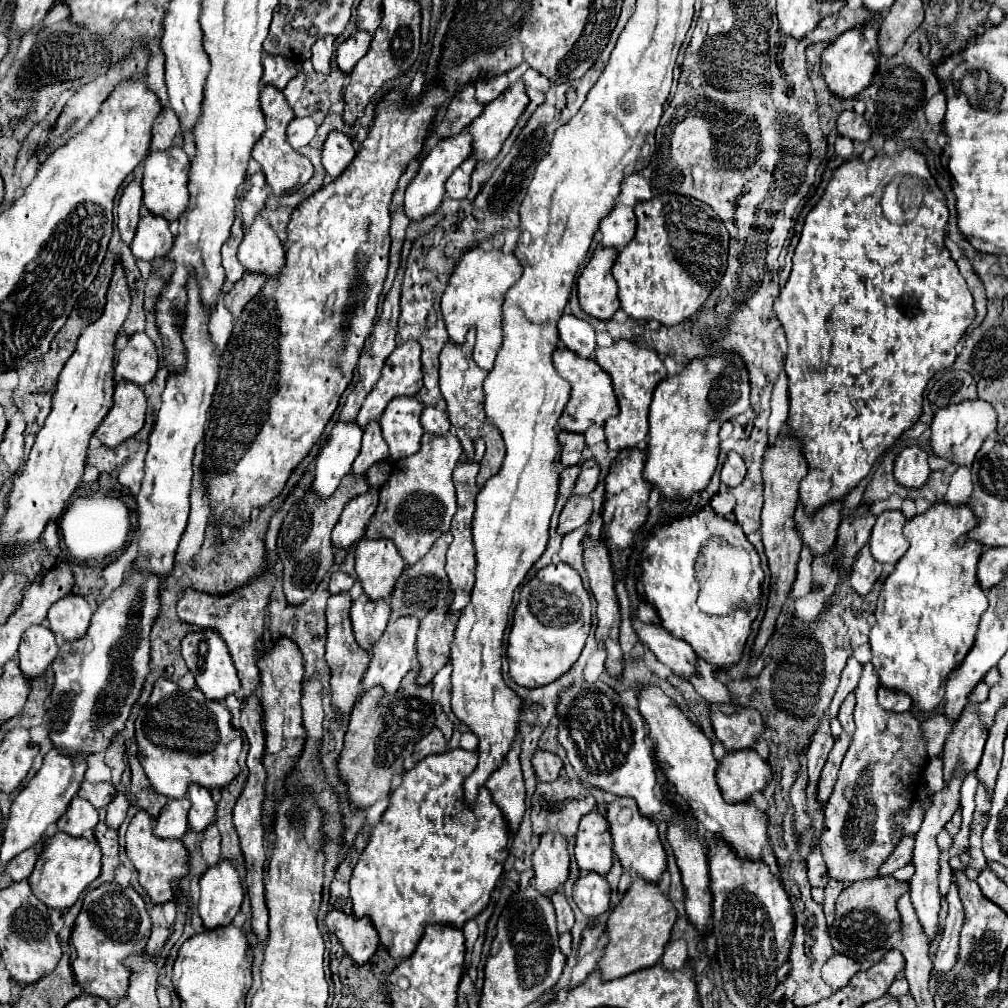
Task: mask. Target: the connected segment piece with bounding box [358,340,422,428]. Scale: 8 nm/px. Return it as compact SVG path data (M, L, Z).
M410 340L404 344L398 344L396 350L388 356L384 368L382 368L382 378L376 382L374 390L366 398L360 414L358 414L358 426L364 428L364 424L370 424L370 420L380 420L382 412L394 400L396 396L416 396L422 388L422 366L420 366L420 344Z

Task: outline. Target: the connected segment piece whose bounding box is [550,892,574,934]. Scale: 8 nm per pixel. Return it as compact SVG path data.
M554 892L554 896L550 896L554 908L556 908L556 918L558 918L558 932L564 934L566 930L572 928L574 924L574 914L572 914L572 908L564 896L564 892Z

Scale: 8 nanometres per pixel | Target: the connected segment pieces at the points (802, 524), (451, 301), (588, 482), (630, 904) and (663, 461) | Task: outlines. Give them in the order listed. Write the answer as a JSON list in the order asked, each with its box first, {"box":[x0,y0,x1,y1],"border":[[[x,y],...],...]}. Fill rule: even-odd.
[{"box":[796,502,840,556],"border":[[[832,502],[822,506],[812,518],[808,518],[798,504],[796,510],[796,530],[802,536],[802,542],[810,548],[812,556],[824,556],[836,544],[836,530],[840,526],[840,502]]]},{"box":[442,246,522,370],"border":[[[476,246],[460,258],[444,290],[442,316],[446,320],[450,340],[454,340],[456,344],[464,342],[466,332],[476,326],[476,346],[472,358],[484,370],[492,368],[498,346],[502,346],[502,300],[508,288],[520,280],[520,274],[522,264],[514,256],[514,252],[506,254],[498,248],[484,250],[482,246]]]},{"box":[574,460,600,496],"border":[[[586,460],[582,462],[582,472],[576,480],[576,486],[574,486],[574,494],[578,496],[588,496],[594,488],[596,488],[596,482],[598,482],[598,474],[600,474],[600,468],[594,460]]]},{"box":[598,876,678,980],"border":[[[636,876],[632,880],[632,886],[620,900],[620,904],[614,908],[614,912],[608,918],[608,946],[604,958],[598,962],[598,968],[602,972],[602,980],[622,978],[636,970],[654,966],[660,962],[664,954],[664,946],[670,940],[670,930],[676,922],[678,910],[674,908],[672,900],[662,894],[656,882],[642,880]]]},{"box":[644,352,750,498],"border":[[[722,352],[718,356],[706,356],[702,360],[690,360],[684,364],[684,370],[676,376],[664,378],[654,390],[654,400],[650,408],[650,442],[648,458],[644,466],[646,480],[664,492],[668,498],[688,498],[694,492],[700,492],[708,486],[720,452],[718,432],[722,424],[750,408],[750,378],[740,356],[734,352]]]}]

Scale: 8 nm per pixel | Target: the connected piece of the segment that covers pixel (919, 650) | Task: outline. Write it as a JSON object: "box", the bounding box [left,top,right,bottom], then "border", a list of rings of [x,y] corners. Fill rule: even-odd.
{"box":[870,502,988,712],"border":[[[942,502],[942,504],[934,504],[930,506],[924,514],[916,514],[914,518],[910,518],[904,526],[904,536],[908,538],[910,542],[910,548],[908,552],[900,558],[900,562],[896,564],[896,570],[884,580],[882,584],[882,592],[878,596],[878,604],[876,604],[876,624],[872,626],[870,630],[870,646],[872,646],[872,664],[874,664],[874,670],[880,678],[880,684],[884,688],[890,688],[890,690],[898,690],[898,692],[906,692],[910,698],[912,698],[912,708],[920,710],[920,712],[930,712],[934,710],[940,702],[942,702],[942,690],[944,690],[944,684],[948,680],[948,676],[962,664],[962,660],[966,658],[966,652],[970,652],[970,646],[974,646],[974,636],[978,632],[978,624],[980,624],[980,616],[982,612],[988,608],[988,598],[984,594],[984,590],[980,588],[978,584],[978,578],[976,578],[976,562],[982,554],[982,546],[978,542],[972,542],[972,540],[962,540],[962,536],[974,528],[976,524],[976,518],[972,514],[972,510],[968,506],[962,506],[962,508],[956,508],[948,502]]]}

